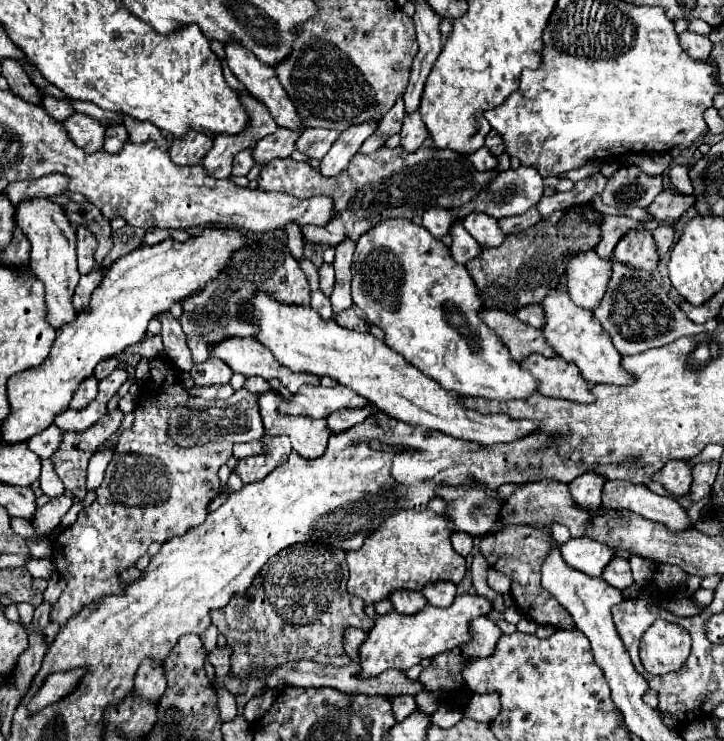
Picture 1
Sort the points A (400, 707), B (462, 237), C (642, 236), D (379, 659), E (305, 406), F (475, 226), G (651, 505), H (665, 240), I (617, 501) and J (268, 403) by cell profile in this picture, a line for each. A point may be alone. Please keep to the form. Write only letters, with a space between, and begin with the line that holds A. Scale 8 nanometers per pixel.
A
B
C
D
E
F
G I
H
J

